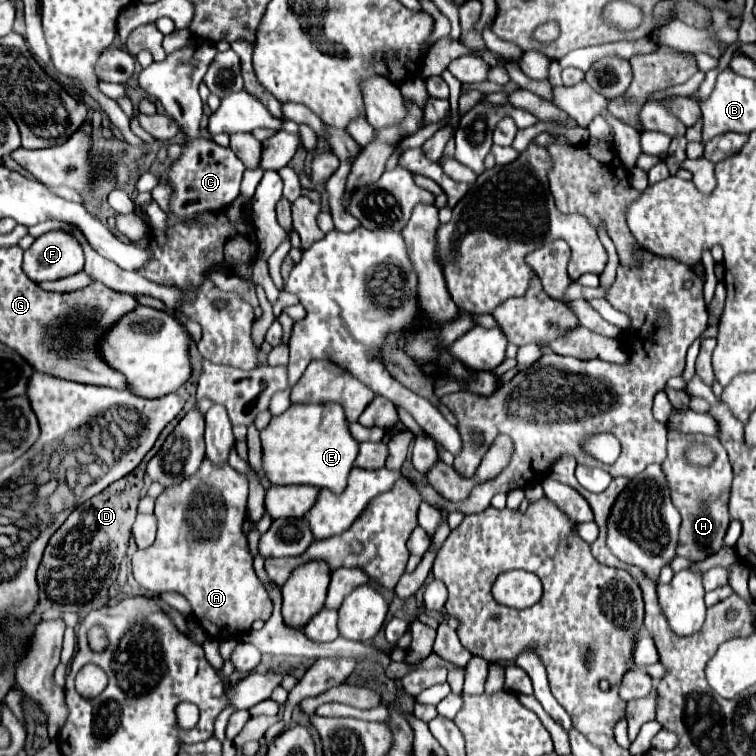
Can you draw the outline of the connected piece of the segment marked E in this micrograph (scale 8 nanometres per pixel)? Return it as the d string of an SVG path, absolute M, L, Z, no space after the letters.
M339 402L291 404L289 410L285 410L281 416L271 418L269 426L261 432L261 444L263 468L271 484L311 484L319 488L331 488L333 492L343 492L347 488L347 478L359 452L359 442L351 436L349 422Z

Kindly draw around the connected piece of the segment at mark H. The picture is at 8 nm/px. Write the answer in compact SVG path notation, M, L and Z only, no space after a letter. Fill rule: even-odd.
M669 428L667 436L669 436L669 456L663 462L663 474L667 478L673 506L679 510L683 518L679 528L679 540L677 540L677 556L699 562L717 554L723 548L723 538L731 524L731 516L729 516L729 492L731 492L731 478L733 478L731 464L719 438L705 436L705 434L685 434L673 428ZM695 438L701 438L701 442L707 442L715 448L715 454L717 454L715 466L691 468L683 460L683 450L687 448L687 444L695 442Z

